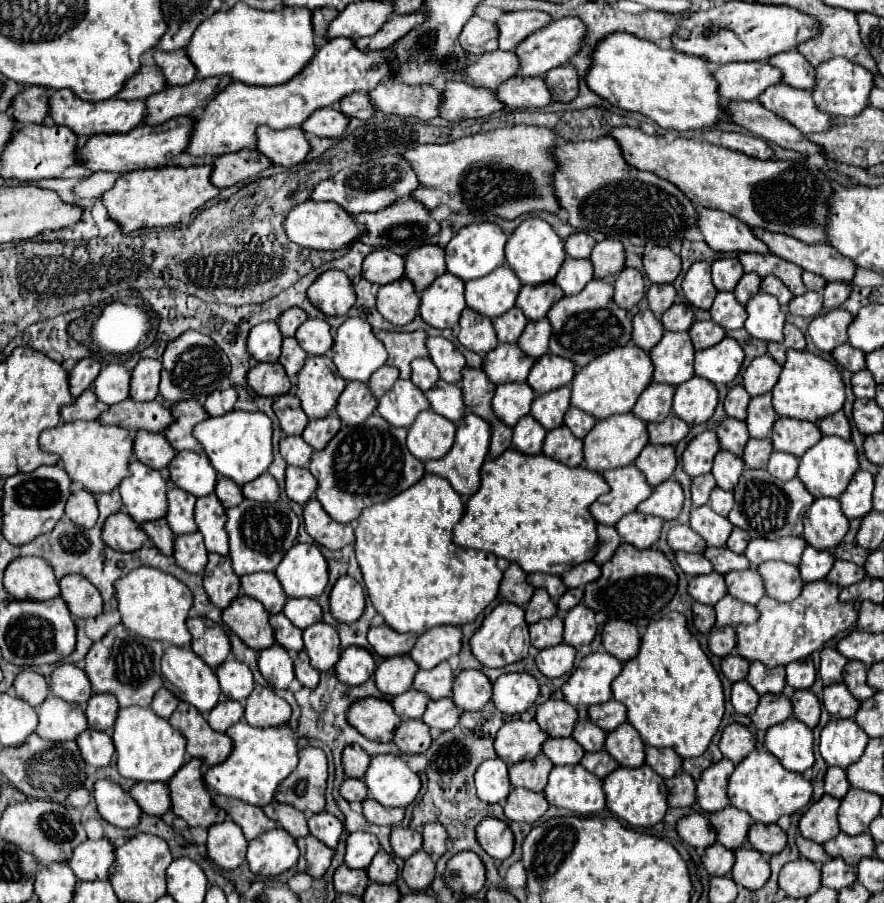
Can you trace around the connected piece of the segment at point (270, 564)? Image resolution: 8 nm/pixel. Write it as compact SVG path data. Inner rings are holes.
M243 499L237 507L227 509L225 531L229 535L231 545L231 561L235 573L247 575L255 571L275 571L281 563L283 555L293 547L299 529L299 519L285 503L259 503L251 499Z

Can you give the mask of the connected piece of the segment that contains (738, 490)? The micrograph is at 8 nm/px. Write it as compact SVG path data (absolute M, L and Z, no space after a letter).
M765 469L743 471L737 487L733 489L733 495L735 495L735 505L729 513L729 521L735 527L753 533L751 537L763 537L763 539L801 535L803 515L809 509L809 505L815 501L815 497L811 497L811 493L797 477L787 483L777 483L773 477L769 477Z

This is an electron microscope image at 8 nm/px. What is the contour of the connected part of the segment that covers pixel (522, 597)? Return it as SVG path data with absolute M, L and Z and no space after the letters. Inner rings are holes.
M509 565L507 571L503 573L501 585L499 585L499 597L503 601L511 601L519 607L525 607L529 603L529 597L533 595L533 587L525 581L527 573L519 565Z

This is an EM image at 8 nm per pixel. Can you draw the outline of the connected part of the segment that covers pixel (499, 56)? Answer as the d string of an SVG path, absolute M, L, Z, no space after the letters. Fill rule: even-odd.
M491 51L481 55L473 65L465 69L465 75L473 85L487 85L487 89L497 89L511 77L517 77L521 61L515 51Z

